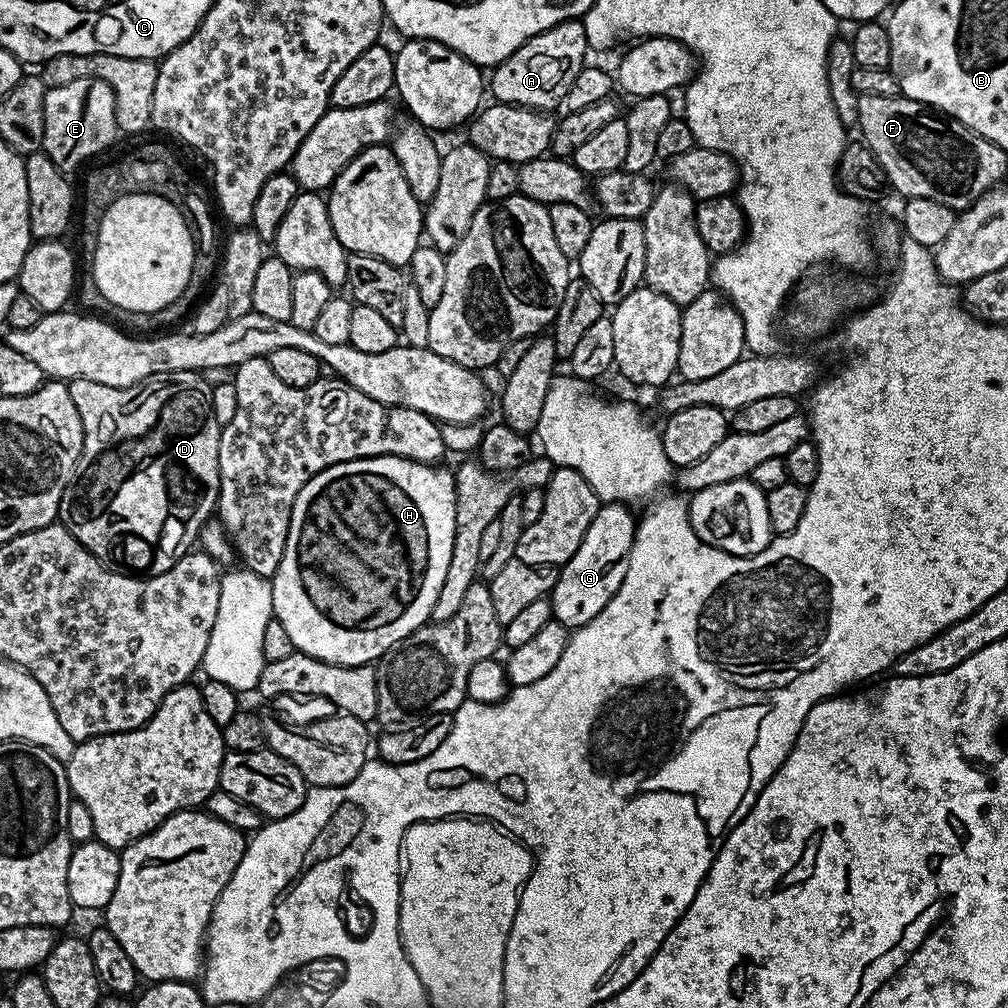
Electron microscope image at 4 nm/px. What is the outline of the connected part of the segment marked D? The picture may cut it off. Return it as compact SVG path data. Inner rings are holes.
M167 372L166 374L158 374L151 376L148 380L143 380L140 384L135 384L129 388L115 388L114 386L102 386L102 382L90 382L89 380L73 380L68 384L70 390L70 399L74 401L74 406L78 406L78 418L82 418L82 430L84 431L84 445L80 451L80 460L76 464L76 468L72 471L72 481L66 486L66 490L62 494L62 502L60 503L59 523L64 525L66 530L70 530L70 534L74 534L74 538L78 538L78 542L82 542L82 546L90 553L94 554L94 558L98 558L107 568L111 568L117 572L127 572L133 576L157 576L166 570L170 570L170 566L174 566L174 562L178 562L178 558L182 558L186 553L193 551L194 545L200 539L200 532L205 524L213 517L217 511L218 501L220 499L220 471L218 470L218 446L220 445L220 423L214 418L214 406L212 405L212 389L209 381L204 381L205 377L198 372Z

